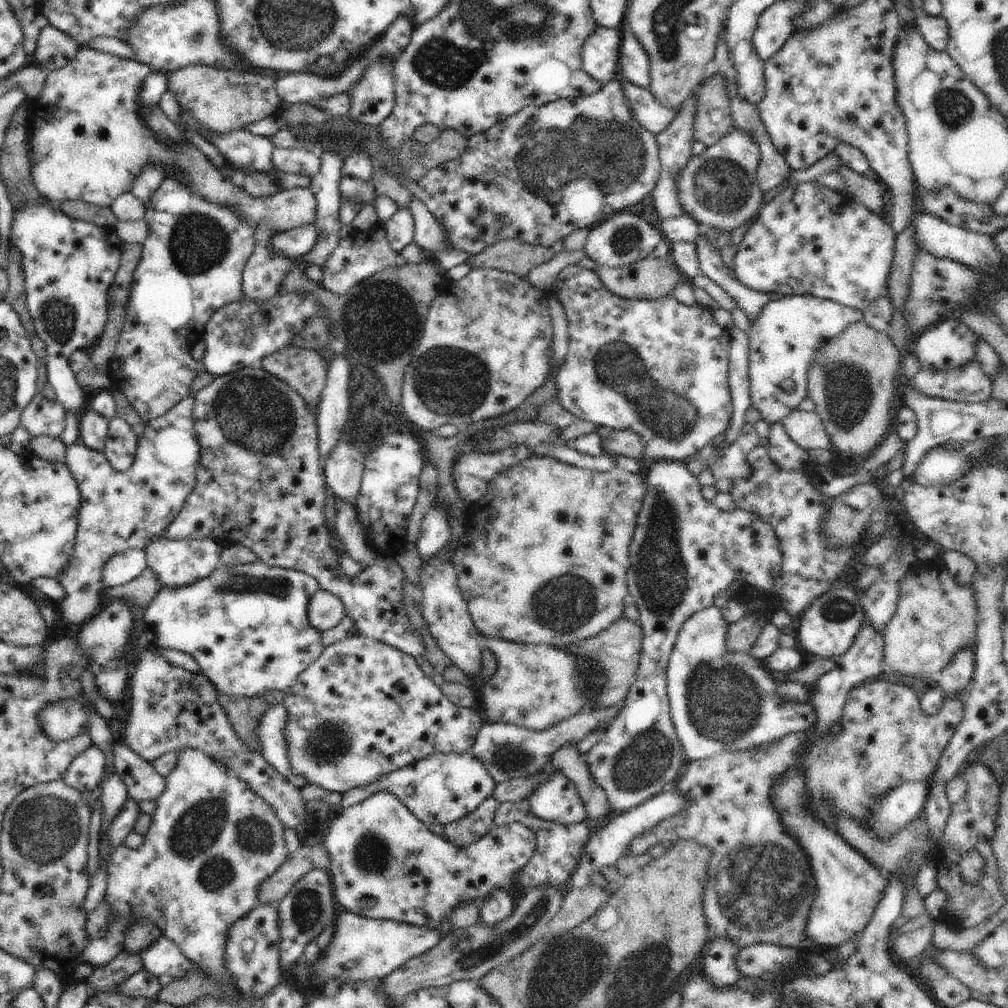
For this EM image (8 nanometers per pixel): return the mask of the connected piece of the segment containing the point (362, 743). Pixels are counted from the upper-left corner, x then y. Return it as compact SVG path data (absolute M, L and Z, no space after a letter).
M361 634L351 638L344 638L331 646L325 647L322 655L318 656L318 659L314 660L301 674L298 674L296 682L286 690L284 700L284 706L288 714L286 718L286 748L288 748L288 760L290 760L292 774L303 777L306 785L315 784L328 792L337 792L341 795L356 787L372 785L378 782L380 778L390 776L396 770L406 768L410 764L414 764L414 762L432 756L432 754L464 754L471 751L476 736L485 722L481 711L452 704L441 692L441 688L436 686L431 678L428 678L422 672L418 662L412 656L398 650L398 648Z

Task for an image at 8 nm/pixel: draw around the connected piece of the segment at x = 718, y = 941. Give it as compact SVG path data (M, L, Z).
M716 936L710 939L708 955L704 958L704 980L714 984L718 990L734 988L741 978L738 970L738 954L740 946L734 944L726 936Z

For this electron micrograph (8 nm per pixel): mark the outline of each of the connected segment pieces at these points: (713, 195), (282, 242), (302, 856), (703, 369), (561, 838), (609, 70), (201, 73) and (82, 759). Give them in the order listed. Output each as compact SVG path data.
M731 130L704 154L692 157L680 172L676 182L678 202L697 224L716 228L718 232L732 233L744 222L756 220L764 204L763 192L758 186L757 170L760 162L760 144L742 130Z
M315 222L308 226L300 226L285 232L274 234L270 248L274 254L278 256L286 256L286 258L302 258L308 252L312 252L318 242L318 228Z
M322 842L316 846L302 845L259 888L259 904L272 904L274 908L292 891L292 888L314 869L330 869L330 858Z
M579 265L564 268L558 276L552 292L562 304L568 320L569 350L565 362L556 376L556 388L558 388L558 403L564 410L568 410L572 416L596 425L602 425L616 431L632 430L636 432L644 442L644 454L642 454L642 466L650 466L650 462L662 460L676 460L686 464L688 460L698 457L699 451L719 435L724 436L729 428L733 405L729 390L729 351L730 336L728 330L721 328L714 319L713 311L698 303L688 306L678 302L674 296L664 296L659 300L636 300L620 298L612 294L604 287L595 271L583 268Z
M528 800L502 803L496 812L493 827L502 827L514 822L526 824L536 834L537 841L536 851L530 864L520 870L520 874L518 874L517 886L526 892L532 888L538 888L538 886L558 889L562 884L566 884L566 880L570 880L570 877L573 876L579 859L583 856L584 848L591 838L590 830L584 821L578 825L561 826L556 822L546 821L535 816Z
M598 25L582 48L583 68L586 74L602 82L602 85L620 77L620 44L623 30L606 29Z
M196 64L168 74L167 79L168 90L174 93L182 112L192 114L202 134L224 136L274 117L281 110L282 100L276 92L275 74L267 76Z
M95 745L78 754L73 762L70 762L63 782L80 790L91 793L104 778L106 766L105 754Z

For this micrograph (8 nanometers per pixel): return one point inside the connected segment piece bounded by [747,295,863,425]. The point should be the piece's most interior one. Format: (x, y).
(783, 343)

